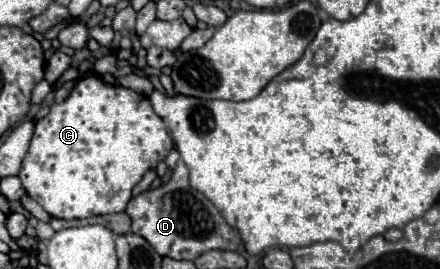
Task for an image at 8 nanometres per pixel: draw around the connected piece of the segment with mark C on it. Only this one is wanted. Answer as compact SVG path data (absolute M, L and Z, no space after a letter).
M86 72L76 80L68 98L60 104L52 104L50 112L36 122L34 138L18 176L26 194L34 198L50 216L70 220L112 214L126 208L132 188L148 170L154 170L172 148L172 136L162 118L156 116L146 96L122 86L106 84L96 72Z

